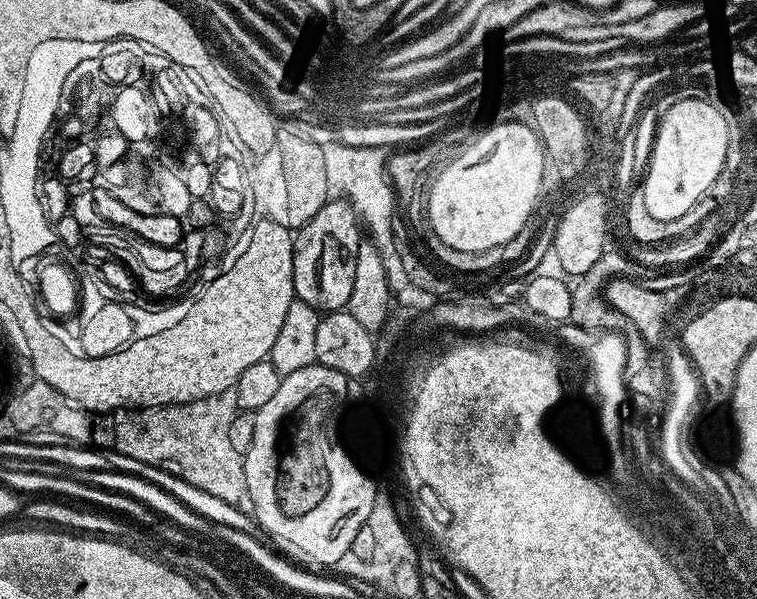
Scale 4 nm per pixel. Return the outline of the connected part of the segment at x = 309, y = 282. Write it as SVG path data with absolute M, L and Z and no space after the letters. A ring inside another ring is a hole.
M329 199L328 203L322 206L322 210L318 210L318 214L314 214L314 218L310 218L310 222L306 222L303 228L295 233L292 246L295 299L314 306L324 314L347 309L350 292L354 287L355 263L361 241L362 228L356 219L356 211L346 200Z

